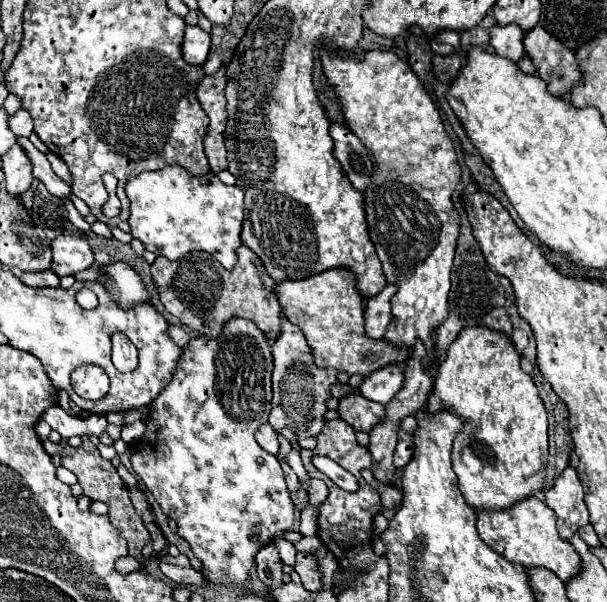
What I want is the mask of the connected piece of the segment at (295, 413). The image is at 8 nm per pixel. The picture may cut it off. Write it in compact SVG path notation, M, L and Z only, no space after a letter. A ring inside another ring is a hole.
M283 318L281 334L273 342L273 402L269 424L291 444L305 436L317 436L327 424L327 400L331 398L331 386L337 382L337 370L319 368L311 356L311 346L307 344L299 326Z

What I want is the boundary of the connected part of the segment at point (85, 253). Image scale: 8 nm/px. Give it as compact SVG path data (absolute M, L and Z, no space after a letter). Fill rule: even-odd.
M57 236L51 242L53 266L57 276L69 276L93 266L93 250L83 236Z

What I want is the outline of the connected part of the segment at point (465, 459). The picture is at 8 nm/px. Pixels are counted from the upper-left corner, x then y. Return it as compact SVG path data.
M485 326L463 330L459 338L449 346L445 362L437 368L435 384L429 394L427 412L437 414L449 410L463 420L463 430L453 444L453 470L459 478L459 490L465 502L479 510L505 510L523 498L529 498L545 486L545 462L549 456L547 442L547 412L537 394L537 386L529 374L519 366L521 356L513 348L511 340L501 332L493 332Z

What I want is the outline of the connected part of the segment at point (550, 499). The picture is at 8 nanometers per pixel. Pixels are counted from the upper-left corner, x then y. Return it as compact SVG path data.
M567 466L555 478L555 486L545 492L545 502L557 514L557 530L565 540L589 522L589 512L583 498L585 492L573 466Z

